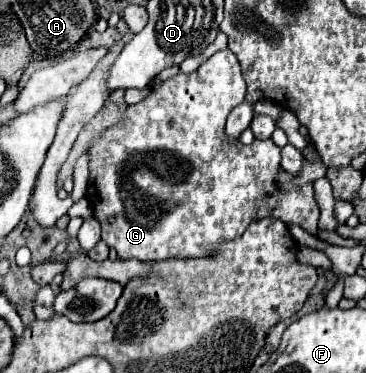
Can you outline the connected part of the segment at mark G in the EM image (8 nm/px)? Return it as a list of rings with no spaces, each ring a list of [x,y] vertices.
[[[225,49],[221,53],[215,53],[205,65],[201,65],[201,69],[197,69],[195,73],[189,75],[175,75],[171,79],[167,79],[157,91],[151,91],[151,95],[137,103],[131,105],[121,121],[117,125],[113,125],[111,129],[107,129],[105,133],[101,133],[91,145],[89,145],[89,153],[91,153],[91,163],[89,163],[89,183],[95,189],[95,197],[93,199],[93,215],[95,219],[101,223],[103,227],[103,241],[113,247],[121,259],[139,259],[139,261],[161,261],[161,259],[171,259],[171,257],[181,257],[181,259],[189,259],[189,257],[207,257],[213,255],[213,251],[217,249],[217,245],[223,239],[235,239],[239,235],[243,235],[243,231],[247,229],[247,225],[255,219],[263,219],[263,217],[275,217],[281,219],[283,223],[295,223],[299,227],[303,227],[307,233],[315,235],[317,233],[317,221],[319,221],[319,207],[313,199],[313,185],[303,185],[301,189],[283,189],[277,183],[277,171],[279,171],[279,161],[281,161],[281,147],[277,147],[271,139],[259,141],[255,139],[255,143],[251,145],[243,145],[239,139],[231,139],[225,133],[225,119],[227,113],[239,105],[245,99],[245,81],[237,63],[237,57]]]

